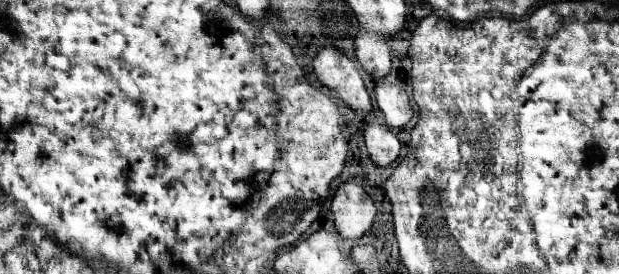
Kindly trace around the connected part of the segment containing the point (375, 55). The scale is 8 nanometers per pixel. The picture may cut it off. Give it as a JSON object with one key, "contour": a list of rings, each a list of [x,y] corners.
{"contour":[[[359,29],[355,47],[357,47],[355,51],[357,61],[373,79],[381,79],[391,71],[391,51],[387,37]]]}

